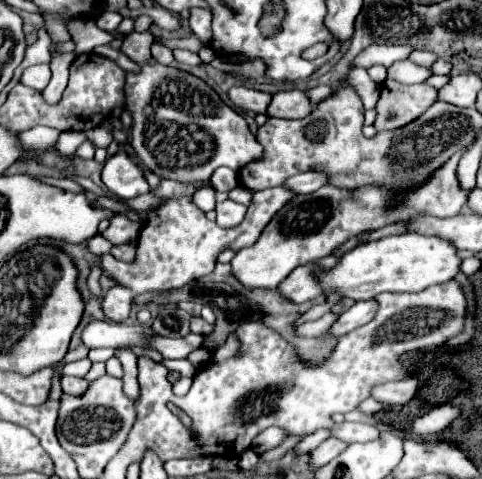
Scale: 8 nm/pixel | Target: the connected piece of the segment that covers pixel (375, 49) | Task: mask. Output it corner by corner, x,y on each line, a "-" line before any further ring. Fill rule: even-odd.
372,44
360,56
354,60
354,66
364,66
370,68
374,64
382,66
392,66
398,60
406,60
416,48
412,46
402,46
402,44

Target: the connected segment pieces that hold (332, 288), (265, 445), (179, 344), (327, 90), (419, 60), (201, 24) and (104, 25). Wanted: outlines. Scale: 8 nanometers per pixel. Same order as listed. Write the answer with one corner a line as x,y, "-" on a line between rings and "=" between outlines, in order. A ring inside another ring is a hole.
418,232
388,236
376,242
356,246
342,254
340,262
332,270
316,270
323,294
342,292
354,300
374,298
382,292
420,292
434,284
444,284
460,272
462,260
458,258
456,246
440,236
424,236
=
268,428
268,430
264,430
264,432
260,432
260,434
256,436
256,442
252,444
252,448
254,448
254,452
262,454
262,452
268,452
268,450
280,446
286,438
288,438
288,436
286,436
286,430
=
188,334
184,338
152,338
152,350
160,352
164,358
186,358
190,352
204,346
204,336
=
314,86
314,88
310,88
306,94
308,94
308,100
312,102
312,104
316,104
316,102
322,102
326,96
330,96
332,94
332,86
=
416,50
410,56
410,60
416,62
416,64
420,64
420,66
432,66
438,60
438,56
434,52
428,52
428,50
=
190,8
190,28
202,44
212,40
212,12
208,8
=
104,12
104,14
96,20
98,28
108,30
108,32
116,32
116,28
118,28
120,22
122,22
122,16
120,16
118,12

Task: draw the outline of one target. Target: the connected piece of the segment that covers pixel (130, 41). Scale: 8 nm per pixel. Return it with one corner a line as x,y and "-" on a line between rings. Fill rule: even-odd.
149,30
144,32
133,31
124,37
121,51
134,62
143,65
152,58
150,47
153,41
154,36

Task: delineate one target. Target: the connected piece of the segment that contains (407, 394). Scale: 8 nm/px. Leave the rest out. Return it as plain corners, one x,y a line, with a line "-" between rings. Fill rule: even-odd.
408,378
408,380
376,386
372,396
388,406
408,406
416,398
416,392
418,392
418,380

